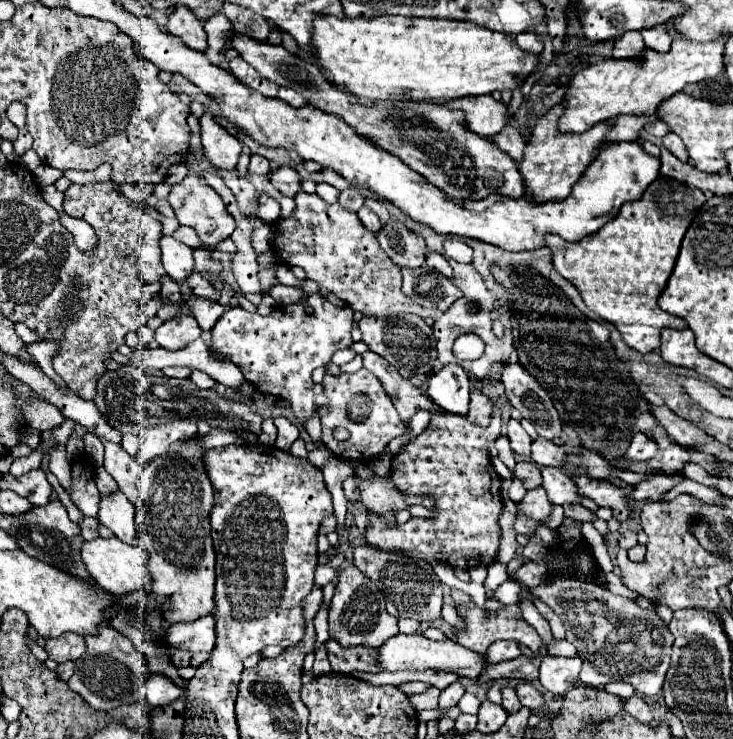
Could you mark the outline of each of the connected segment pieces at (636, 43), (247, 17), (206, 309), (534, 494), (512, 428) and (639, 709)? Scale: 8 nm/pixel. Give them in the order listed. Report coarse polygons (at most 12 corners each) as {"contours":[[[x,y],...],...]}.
{"contours":[[[626,31],[614,41],[616,59],[636,57],[644,49],[638,31]],[[224,3],[222,13],[234,31],[264,41],[270,25],[264,17]],[[204,297],[186,299],[202,331],[210,331],[224,307]],[[544,485],[528,489],[516,505],[520,515],[548,521],[552,503]],[[514,419],[508,421],[510,447],[530,455],[532,439]],[[632,695],[626,701],[626,713],[640,723],[654,719],[644,699]]]}

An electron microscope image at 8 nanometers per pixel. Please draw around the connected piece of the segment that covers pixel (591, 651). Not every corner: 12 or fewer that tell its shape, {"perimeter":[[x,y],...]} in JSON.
{"perimeter":[[598,583],[534,593],[584,659],[582,683],[662,691],[674,637]]}

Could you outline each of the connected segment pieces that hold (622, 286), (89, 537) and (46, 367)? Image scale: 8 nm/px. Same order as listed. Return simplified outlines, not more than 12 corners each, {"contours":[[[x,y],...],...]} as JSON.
{"contours":[[[658,177],[554,269],[640,353],[706,197]],[[86,517],[80,523],[86,541],[98,539],[98,519]],[[32,343],[28,353],[36,359],[44,374],[60,387],[68,385],[54,371],[58,343]]]}

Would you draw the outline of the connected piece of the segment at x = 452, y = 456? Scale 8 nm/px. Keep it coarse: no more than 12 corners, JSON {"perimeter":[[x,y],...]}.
{"perimeter":[[464,415],[430,425],[392,457],[402,493],[434,517],[388,525],[380,551],[468,569],[492,565],[504,501],[488,447]]}

